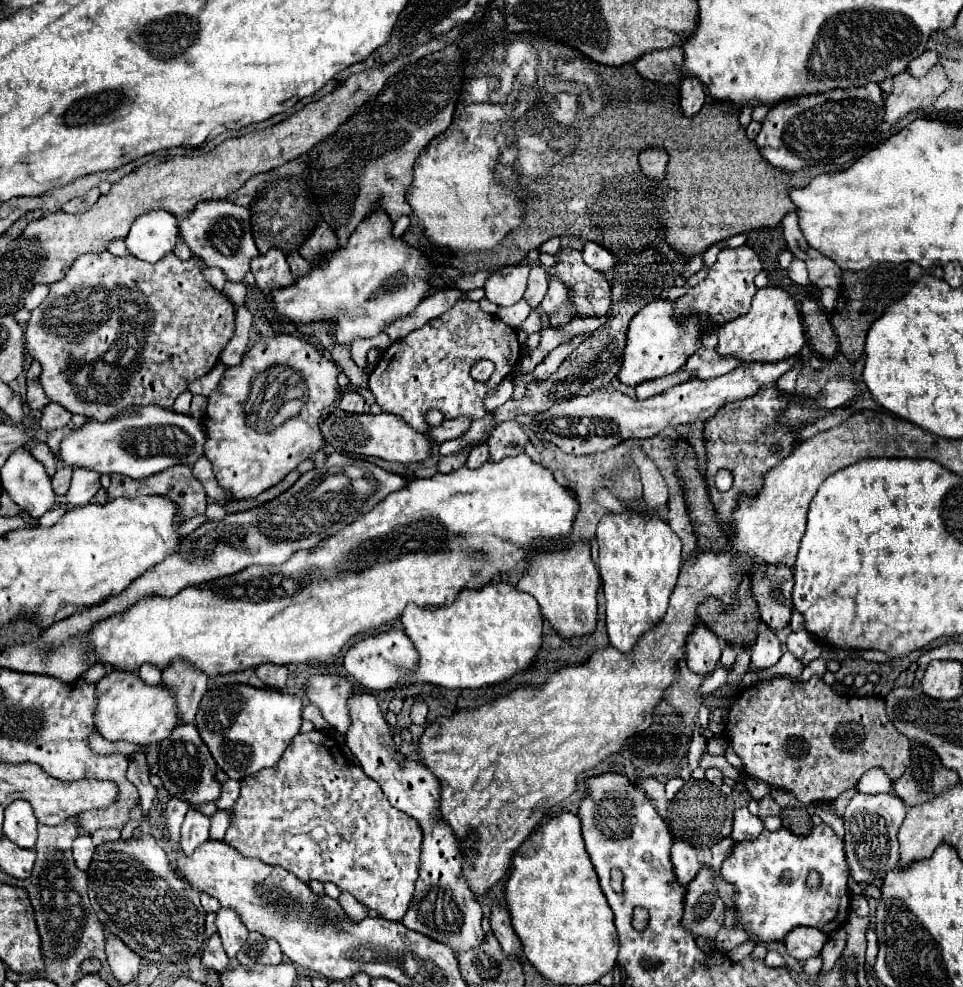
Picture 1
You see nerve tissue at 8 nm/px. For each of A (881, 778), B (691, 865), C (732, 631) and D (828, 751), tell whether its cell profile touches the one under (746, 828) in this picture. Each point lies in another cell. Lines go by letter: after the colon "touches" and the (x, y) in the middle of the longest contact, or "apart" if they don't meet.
A: apart
B: apart
C: apart
D: apart

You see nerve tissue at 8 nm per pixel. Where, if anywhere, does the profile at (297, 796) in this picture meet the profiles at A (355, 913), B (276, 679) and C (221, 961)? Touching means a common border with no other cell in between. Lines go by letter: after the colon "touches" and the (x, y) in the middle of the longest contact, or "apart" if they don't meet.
A: touches (356, 899)
B: apart
C: apart

